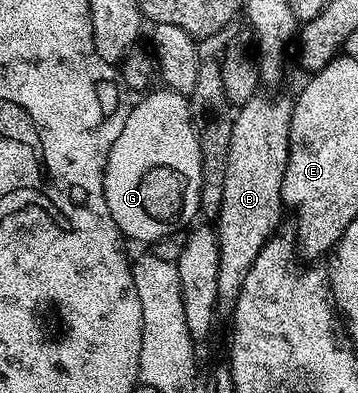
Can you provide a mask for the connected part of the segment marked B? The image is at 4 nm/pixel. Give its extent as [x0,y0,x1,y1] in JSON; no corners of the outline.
[216,96,291,311]

